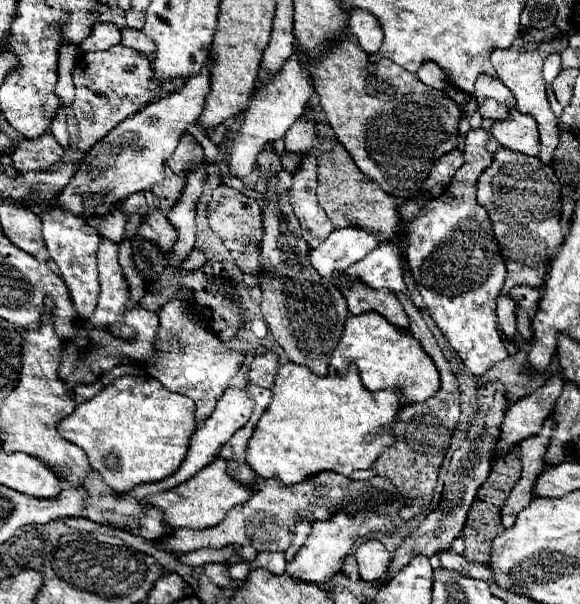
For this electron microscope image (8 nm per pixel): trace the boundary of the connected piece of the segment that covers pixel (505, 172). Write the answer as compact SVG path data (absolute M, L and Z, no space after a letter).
M499 147L493 155L493 163L479 177L477 201L487 209L495 239L501 249L501 257L507 267L507 277L501 293L497 295L497 321L501 331L513 339L517 333L517 301L509 295L513 287L525 285L539 289L545 281L547 269L553 257L559 253L563 243L561 235L561 195L559 181L549 165L539 157L529 157L523 153L511 153L511 149Z

